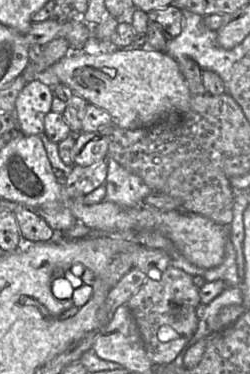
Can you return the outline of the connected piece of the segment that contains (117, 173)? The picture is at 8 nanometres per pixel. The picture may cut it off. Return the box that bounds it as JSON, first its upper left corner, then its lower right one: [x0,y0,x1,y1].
[103,158,152,208]

